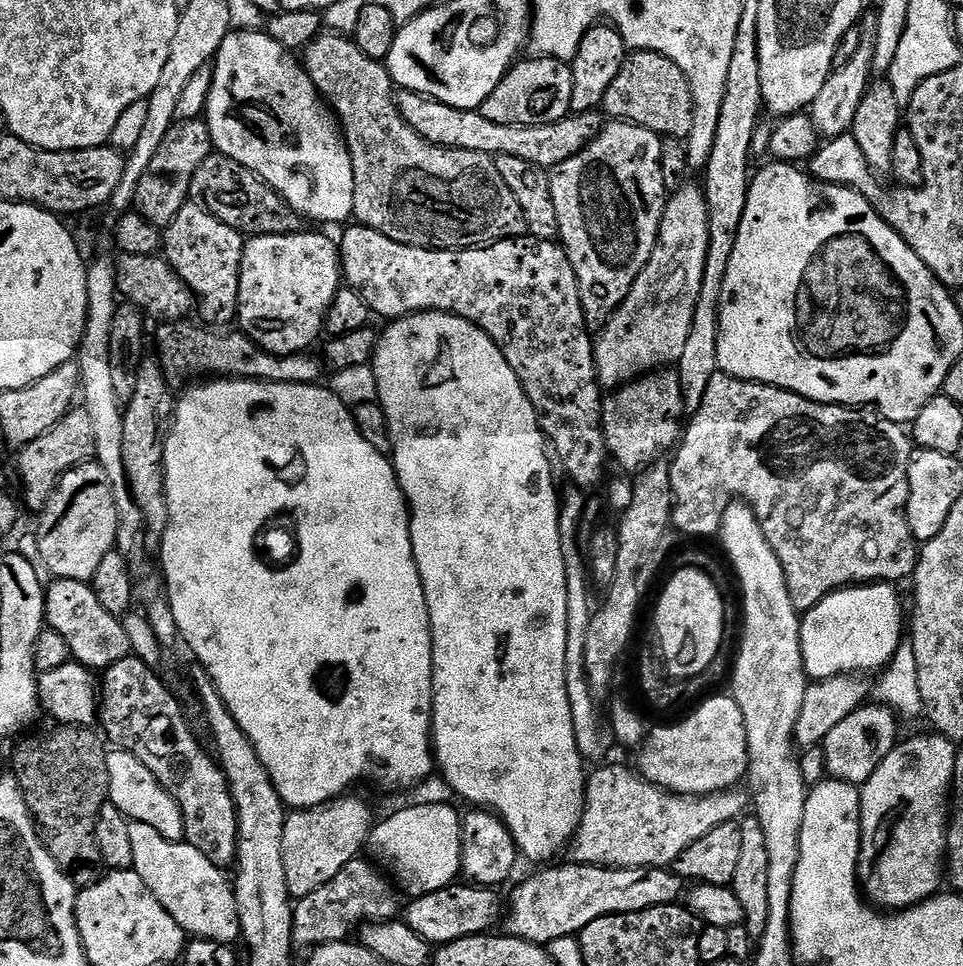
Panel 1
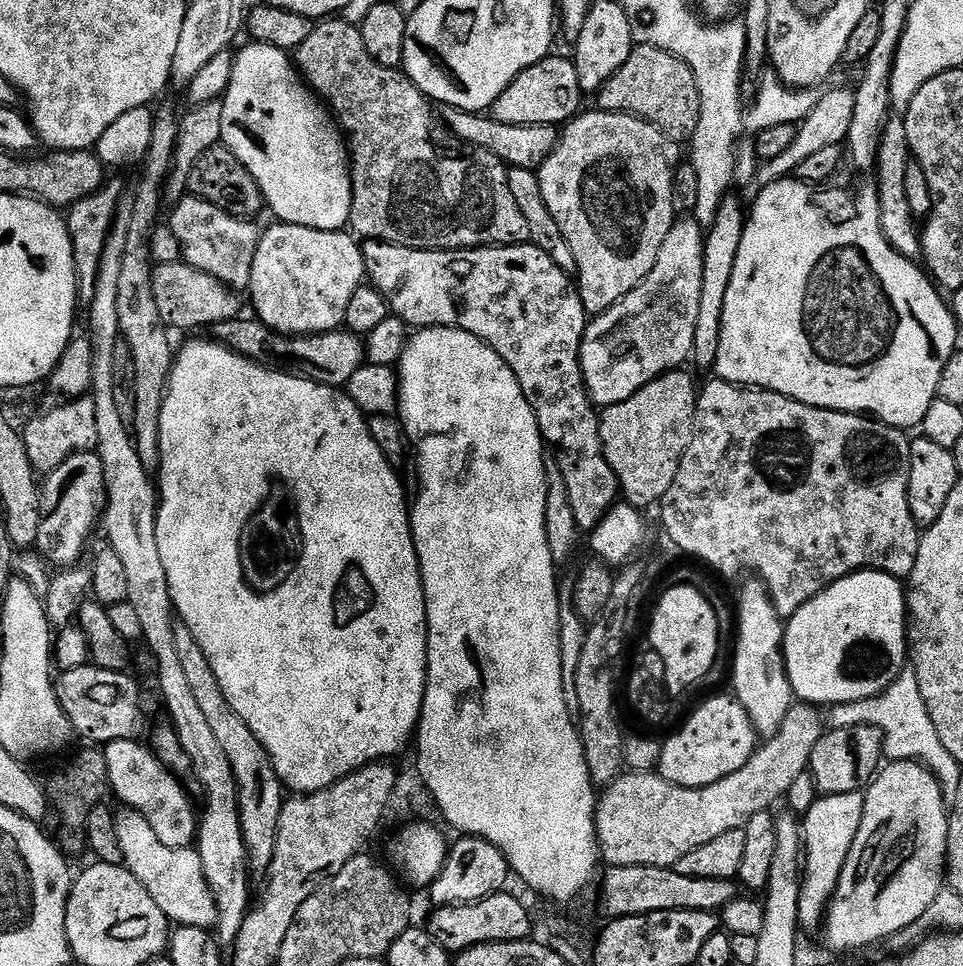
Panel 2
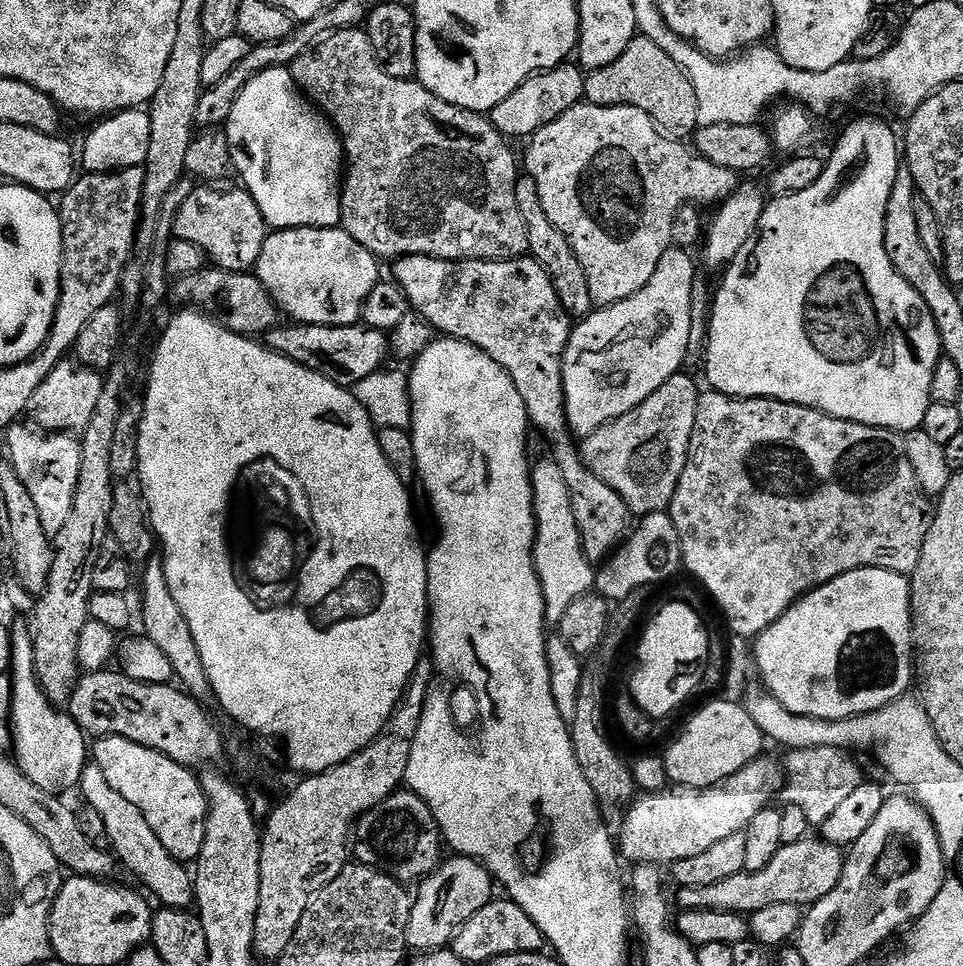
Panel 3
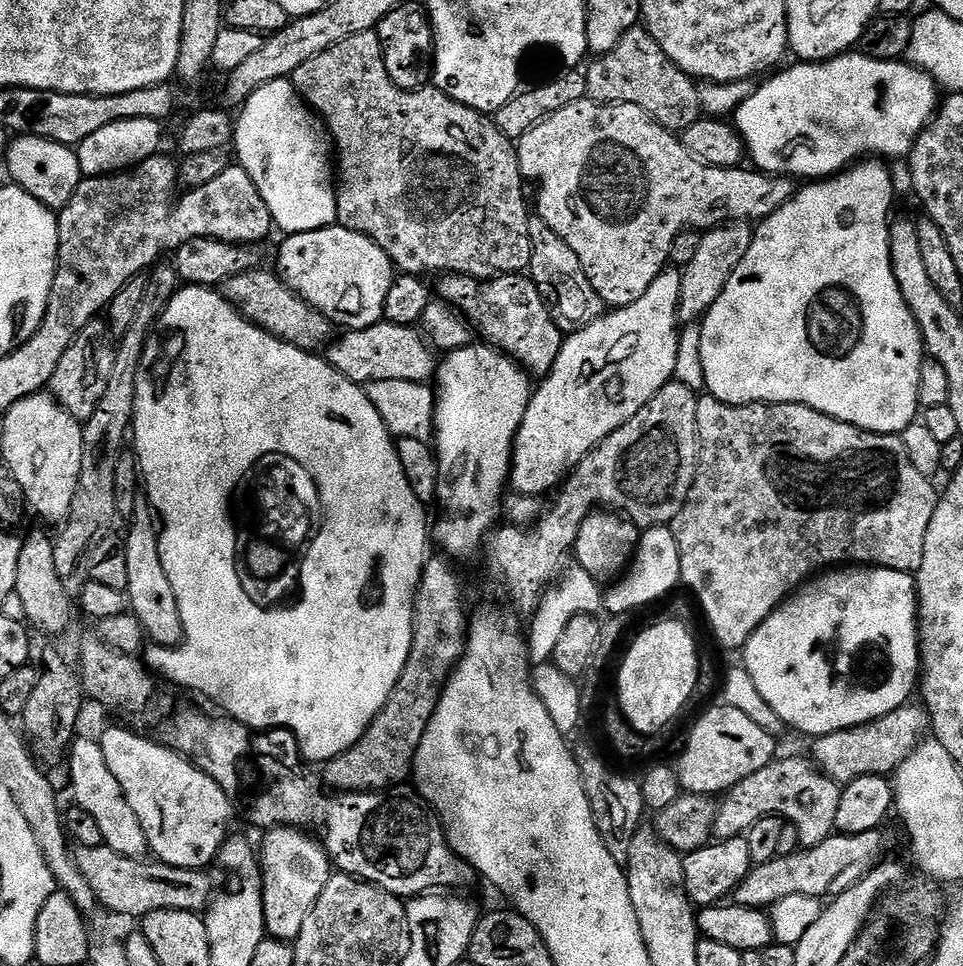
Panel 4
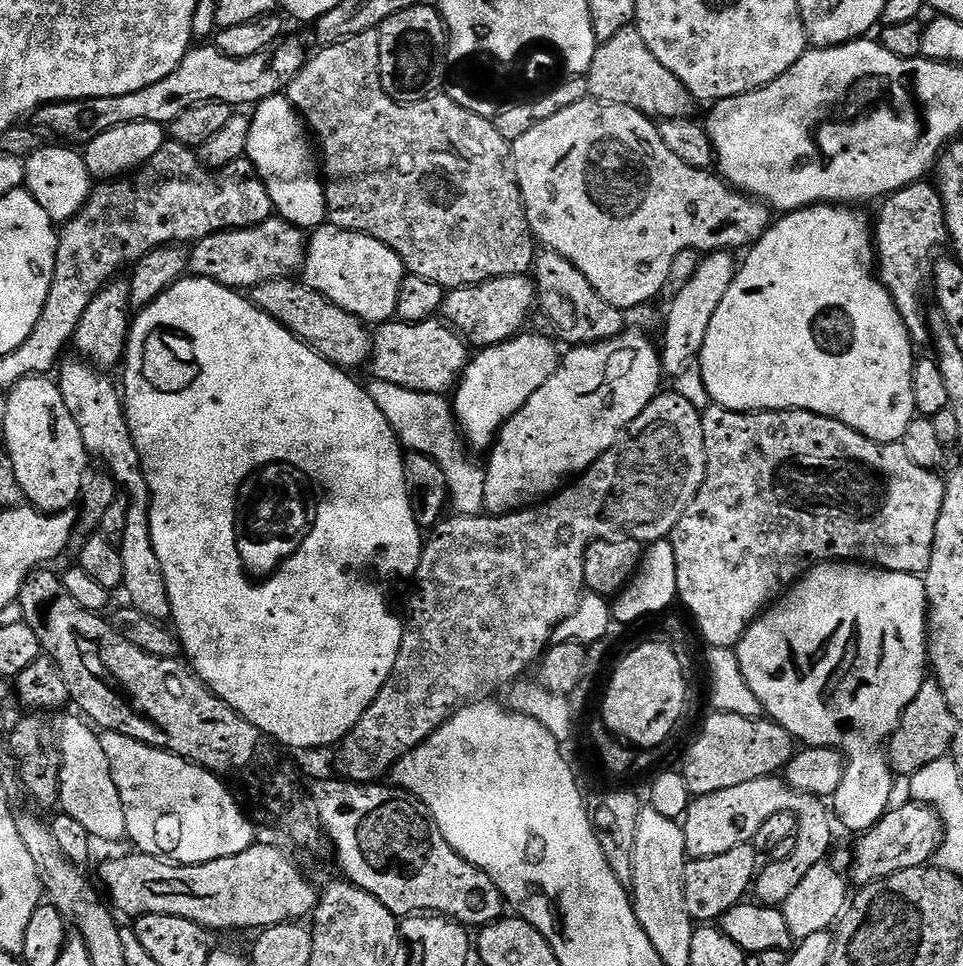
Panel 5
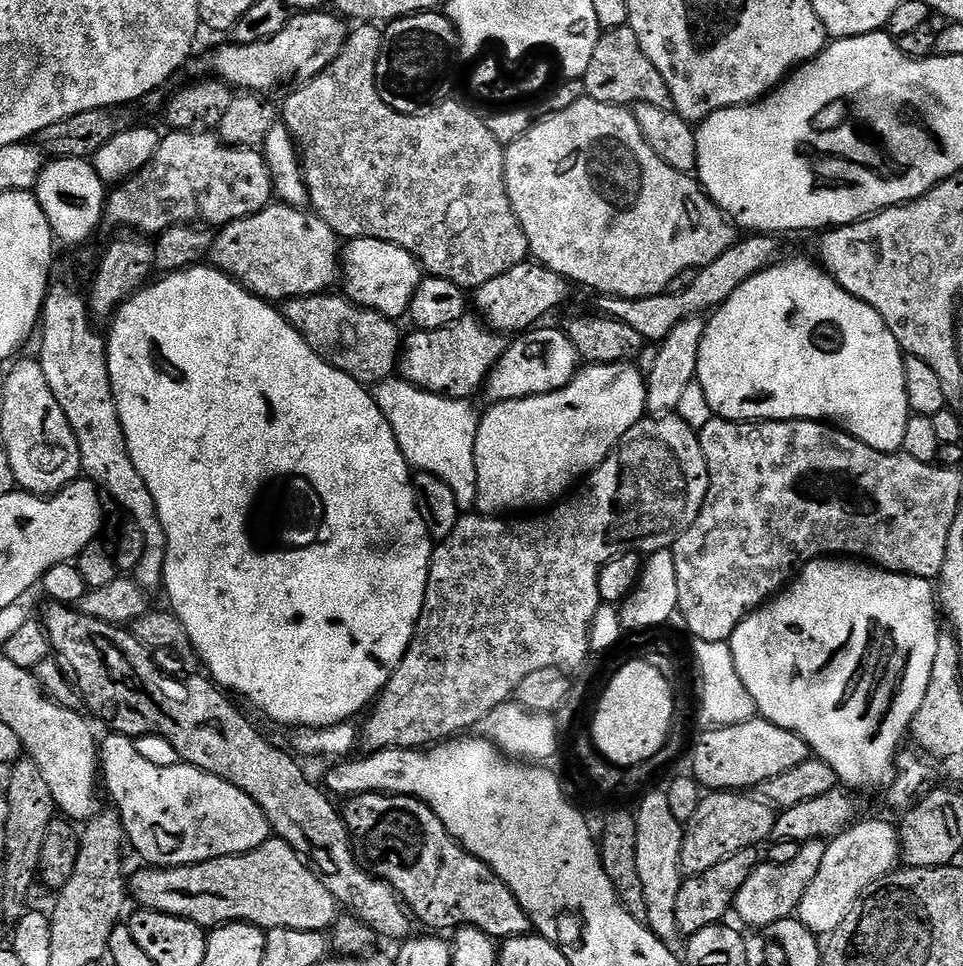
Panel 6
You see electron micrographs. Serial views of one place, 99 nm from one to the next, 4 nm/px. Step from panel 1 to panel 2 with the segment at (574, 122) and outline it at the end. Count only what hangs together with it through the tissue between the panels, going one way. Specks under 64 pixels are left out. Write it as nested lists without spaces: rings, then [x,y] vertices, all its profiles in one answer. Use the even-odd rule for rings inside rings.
[[[441,107],[439,119],[450,129],[452,135],[464,144],[473,144],[490,154],[494,154],[508,168],[539,170],[556,148],[558,128],[554,124],[527,124],[526,126],[506,126],[491,115],[478,112],[464,112],[461,108]]]

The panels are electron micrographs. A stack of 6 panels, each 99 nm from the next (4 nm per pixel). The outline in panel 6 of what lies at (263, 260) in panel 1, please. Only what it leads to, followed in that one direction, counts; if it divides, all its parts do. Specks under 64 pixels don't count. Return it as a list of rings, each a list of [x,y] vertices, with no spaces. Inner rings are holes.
[[[358,238],[343,245],[342,292],[364,308],[373,308],[395,321],[399,321],[400,316],[407,317],[414,290],[418,290],[421,279],[420,264],[406,250],[402,250],[402,246],[394,246],[378,238]]]

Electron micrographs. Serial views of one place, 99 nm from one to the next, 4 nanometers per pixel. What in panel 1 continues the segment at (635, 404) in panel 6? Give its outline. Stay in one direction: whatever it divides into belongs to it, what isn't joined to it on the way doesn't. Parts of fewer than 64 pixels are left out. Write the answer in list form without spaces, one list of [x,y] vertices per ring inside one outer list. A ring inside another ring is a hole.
[[[691,182],[677,187],[664,207],[658,242],[650,262],[646,262],[630,294],[595,341],[596,373],[605,389],[615,390],[649,372],[679,365],[694,322],[711,237],[712,225],[703,191]]]

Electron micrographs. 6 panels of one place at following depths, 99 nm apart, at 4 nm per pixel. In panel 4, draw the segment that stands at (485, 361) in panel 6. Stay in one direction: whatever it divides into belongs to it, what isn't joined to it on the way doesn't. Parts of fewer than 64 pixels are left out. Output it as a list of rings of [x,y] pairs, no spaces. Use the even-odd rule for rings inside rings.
[[[381,322],[357,332],[345,331],[343,335],[341,340],[340,337],[333,339],[328,345],[326,359],[334,366],[334,370],[338,370],[343,376],[361,386],[367,386],[370,382],[418,382],[422,384],[431,381],[438,371],[437,353],[415,327]]]

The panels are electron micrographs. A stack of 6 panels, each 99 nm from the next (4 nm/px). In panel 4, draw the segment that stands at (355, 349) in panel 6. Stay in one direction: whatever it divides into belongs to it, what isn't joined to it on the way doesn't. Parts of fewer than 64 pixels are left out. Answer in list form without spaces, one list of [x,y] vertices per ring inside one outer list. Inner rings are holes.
[[[263,267],[253,268],[250,272],[230,278],[222,286],[224,299],[251,324],[257,324],[263,332],[269,332],[274,338],[290,346],[313,354],[327,349],[334,339],[332,321],[326,319],[318,310],[314,310],[310,302],[294,294],[294,290],[283,284],[275,271],[264,271]]]

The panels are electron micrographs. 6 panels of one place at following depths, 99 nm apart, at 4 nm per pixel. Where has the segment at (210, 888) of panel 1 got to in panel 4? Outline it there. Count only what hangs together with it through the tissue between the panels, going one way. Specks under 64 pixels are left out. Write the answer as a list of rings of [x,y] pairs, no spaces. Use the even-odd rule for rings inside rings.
[[[73,739],[70,755],[67,757],[68,776],[72,779],[72,796],[75,807],[86,810],[94,822],[98,822],[98,830],[102,830],[103,847],[114,850],[123,856],[144,858],[149,855],[148,839],[142,830],[142,822],[138,822],[138,814],[130,810],[130,802],[126,802],[126,794],[122,786],[118,786],[118,778],[110,774],[110,766],[106,766],[106,754],[102,754],[99,743],[95,739]]]

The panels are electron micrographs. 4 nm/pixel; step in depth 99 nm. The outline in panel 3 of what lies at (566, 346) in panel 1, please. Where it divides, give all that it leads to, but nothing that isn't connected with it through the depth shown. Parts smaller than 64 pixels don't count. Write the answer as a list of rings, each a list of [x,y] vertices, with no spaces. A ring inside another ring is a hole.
[[[531,255],[520,256],[516,260],[439,260],[433,256],[402,256],[391,265],[391,268],[391,279],[399,284],[400,289],[406,294],[411,311],[417,312],[437,333],[454,340],[465,340],[467,344],[478,346],[478,350],[482,350],[487,356],[494,358],[494,362],[498,362],[498,366],[502,366],[508,371],[518,394],[522,394],[522,402],[528,411],[531,427],[535,431],[537,428],[544,435],[545,442],[552,447],[550,459],[562,470],[563,477],[566,478],[566,484],[569,486],[570,503],[573,507],[574,519],[578,524],[578,533],[581,535],[582,550],[585,551],[586,558],[595,566],[607,560],[628,539],[634,527],[634,514],[628,509],[626,502],[622,502],[622,494],[618,494],[618,490],[610,490],[610,486],[606,486],[606,482],[602,482],[584,465],[584,459],[580,457],[580,450],[577,441],[574,439],[574,433],[568,426],[566,402],[564,401],[564,351],[572,337],[574,320],[562,306],[562,302],[558,298],[558,290],[554,290],[554,282],[550,278],[550,274],[546,274],[544,267],[537,260],[533,260]]]

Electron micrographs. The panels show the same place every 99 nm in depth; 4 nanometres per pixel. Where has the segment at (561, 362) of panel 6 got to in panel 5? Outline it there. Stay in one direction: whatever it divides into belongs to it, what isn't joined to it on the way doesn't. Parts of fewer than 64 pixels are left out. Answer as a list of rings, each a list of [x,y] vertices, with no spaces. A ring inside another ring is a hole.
[[[518,335],[513,340],[507,340],[506,343],[493,348],[479,349],[469,359],[466,370],[454,389],[454,411],[463,435],[471,447],[473,444],[476,448],[484,448],[483,450],[491,449],[494,437],[501,426],[511,416],[518,414],[518,410],[522,410],[522,406],[526,406],[526,402],[530,402],[533,394],[542,390],[542,386],[546,386],[548,379],[558,370],[562,352],[561,349],[556,349],[557,341],[551,335],[548,335],[549,337],[528,335]]]

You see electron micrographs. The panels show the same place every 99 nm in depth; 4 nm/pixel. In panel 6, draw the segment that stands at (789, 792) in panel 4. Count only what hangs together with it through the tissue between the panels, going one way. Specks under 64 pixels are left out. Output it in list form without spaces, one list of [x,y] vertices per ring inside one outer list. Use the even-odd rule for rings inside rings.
[[[712,790],[701,799],[684,830],[680,866],[685,877],[702,874],[702,870],[718,866],[722,858],[743,848],[756,848],[771,837],[777,813],[767,800],[752,795],[756,794],[744,790]],[[808,840],[800,845],[798,856],[787,864],[761,863],[750,879],[738,892],[733,909],[735,915],[750,926],[770,928],[776,921],[784,920],[793,915],[810,882],[817,877],[821,869],[822,858],[825,857],[827,843],[822,840]]]

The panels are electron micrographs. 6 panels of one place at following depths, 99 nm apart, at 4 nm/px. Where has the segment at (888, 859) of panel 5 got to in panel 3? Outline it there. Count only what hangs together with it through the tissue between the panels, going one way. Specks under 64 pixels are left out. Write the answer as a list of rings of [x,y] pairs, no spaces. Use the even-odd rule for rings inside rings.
[[[805,838],[793,844],[784,844],[767,866],[753,872],[739,872],[722,882],[697,888],[680,888],[681,909],[714,910],[715,912],[738,912],[751,914],[779,903],[799,906],[811,906],[818,903],[844,874],[846,856],[837,845],[828,843],[823,838]]]

